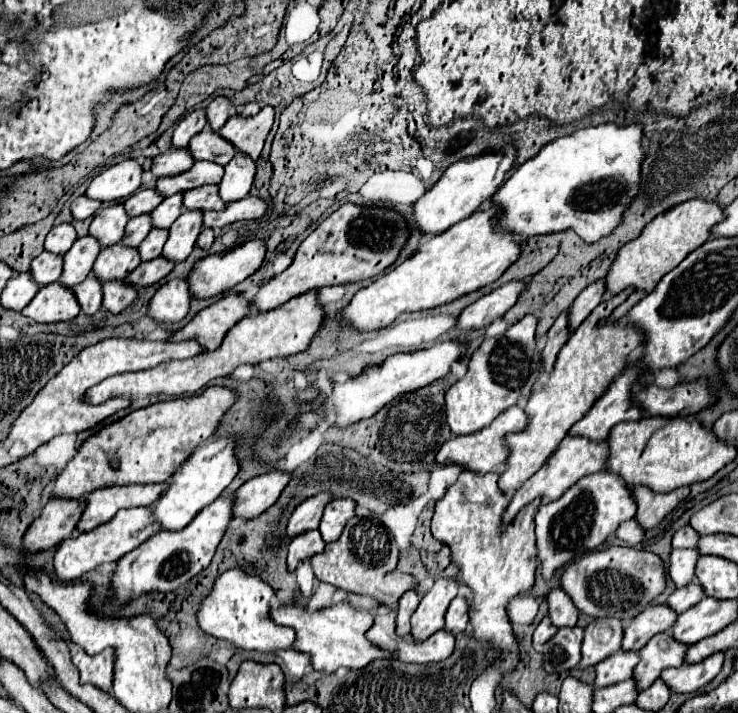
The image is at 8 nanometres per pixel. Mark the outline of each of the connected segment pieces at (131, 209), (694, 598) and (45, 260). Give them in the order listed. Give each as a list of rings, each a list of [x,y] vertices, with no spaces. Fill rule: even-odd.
[[[140,189],[124,201],[124,207],[130,217],[136,217],[140,213],[148,213],[148,211],[156,209],[156,205],[160,205],[162,199],[164,197],[160,197],[160,193],[156,193],[156,189]]]
[[[694,581],[686,587],[676,589],[670,597],[668,597],[668,605],[676,611],[676,613],[684,613],[686,609],[690,609],[692,605],[696,605],[700,599],[704,597],[704,589],[700,589],[700,583]]]
[[[42,251],[34,261],[32,261],[32,277],[44,287],[56,279],[60,279],[60,269],[64,265],[62,257],[56,257],[54,253],[46,253]]]

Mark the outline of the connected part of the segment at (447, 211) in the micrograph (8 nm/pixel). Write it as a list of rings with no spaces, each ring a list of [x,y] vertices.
[[[508,147],[508,151],[498,151],[498,153],[486,153],[474,159],[462,159],[450,165],[444,175],[412,205],[412,215],[414,215],[414,225],[416,229],[424,235],[436,235],[452,227],[454,223],[470,217],[488,197],[496,193],[500,183],[504,181],[506,171],[514,163],[514,147]]]

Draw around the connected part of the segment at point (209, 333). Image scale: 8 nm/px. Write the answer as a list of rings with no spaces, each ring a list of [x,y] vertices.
[[[240,295],[222,297],[220,301],[196,313],[192,321],[188,321],[182,329],[174,331],[170,341],[194,339],[204,347],[204,351],[214,351],[222,343],[226,331],[248,313],[250,313],[250,303]]]

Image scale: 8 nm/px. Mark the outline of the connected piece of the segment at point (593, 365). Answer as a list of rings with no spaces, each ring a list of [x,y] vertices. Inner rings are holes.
[[[624,289],[618,295],[612,295],[604,299],[584,321],[582,325],[570,335],[566,345],[560,349],[554,371],[544,385],[544,389],[534,391],[528,399],[526,405],[526,415],[528,415],[528,425],[520,433],[508,433],[504,437],[504,445],[510,449],[506,457],[506,469],[498,479],[500,491],[506,495],[512,495],[520,485],[536,473],[544,461],[550,457],[550,453],[558,447],[558,443],[564,439],[568,429],[580,421],[580,417],[586,415],[586,411],[592,407],[596,397],[600,397],[612,379],[622,371],[624,367],[624,357],[632,353],[640,343],[642,343],[642,333],[632,327],[632,325],[604,325],[600,327],[598,321],[604,317],[610,317],[612,311],[626,301],[626,297],[632,293],[632,289]]]

